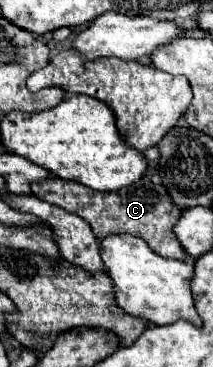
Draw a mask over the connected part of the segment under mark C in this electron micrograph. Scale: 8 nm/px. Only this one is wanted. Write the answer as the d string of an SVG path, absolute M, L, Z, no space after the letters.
M50 176L50 178L34 184L32 192L34 192L34 196L42 198L44 202L56 204L56 206L84 218L92 226L94 234L100 240L110 234L132 234L132 236L146 240L148 246L164 258L196 262L196 258L186 254L186 250L174 236L172 228L178 222L178 218L182 216L182 210L178 206L174 206L174 202L170 202L170 194L166 194L166 188L162 184L152 184L150 180L140 180L118 192L98 192L80 182Z

